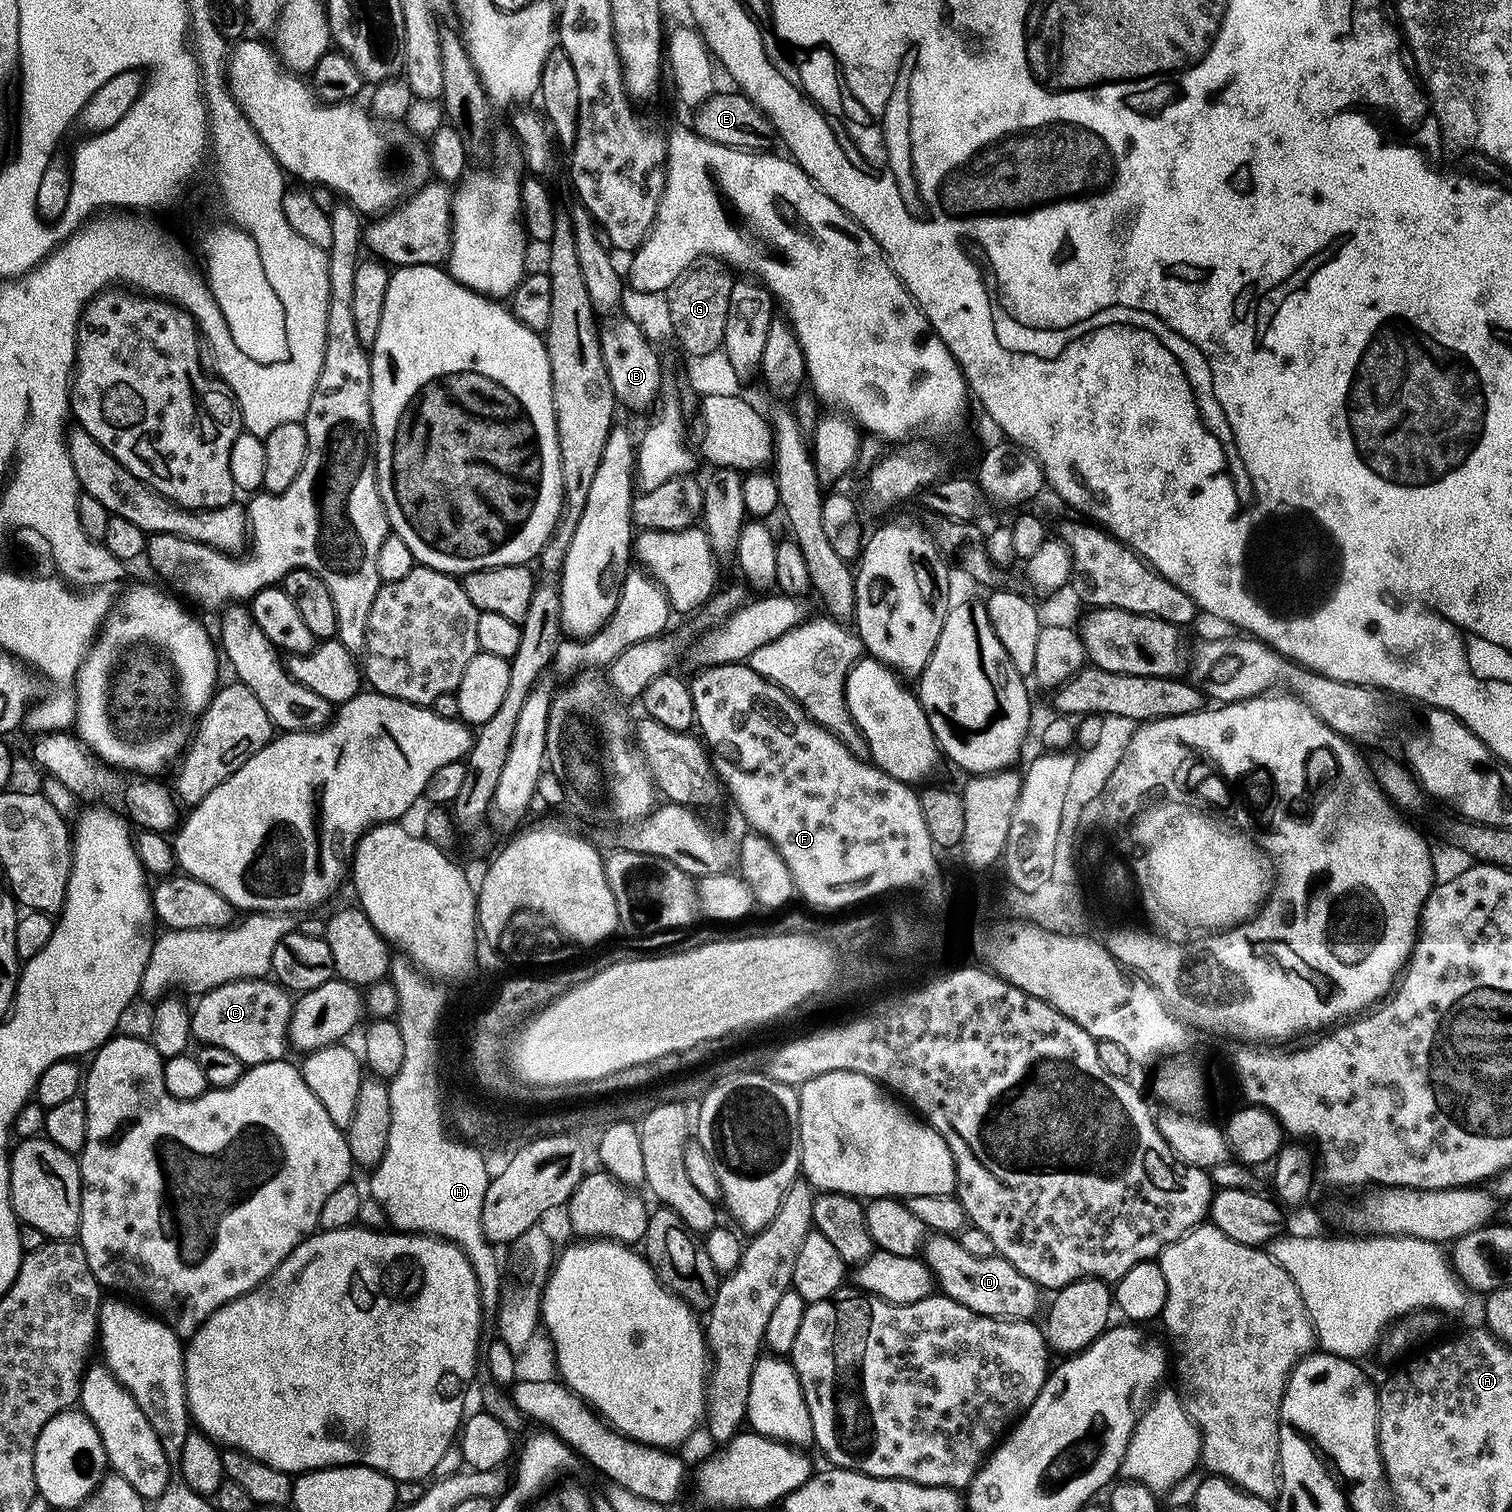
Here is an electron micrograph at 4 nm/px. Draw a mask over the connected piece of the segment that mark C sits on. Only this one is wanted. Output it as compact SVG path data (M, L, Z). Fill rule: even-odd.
M268 978L235 980L203 993L191 1009L192 1034L200 1044L230 1050L245 1066L285 1059L293 997Z

